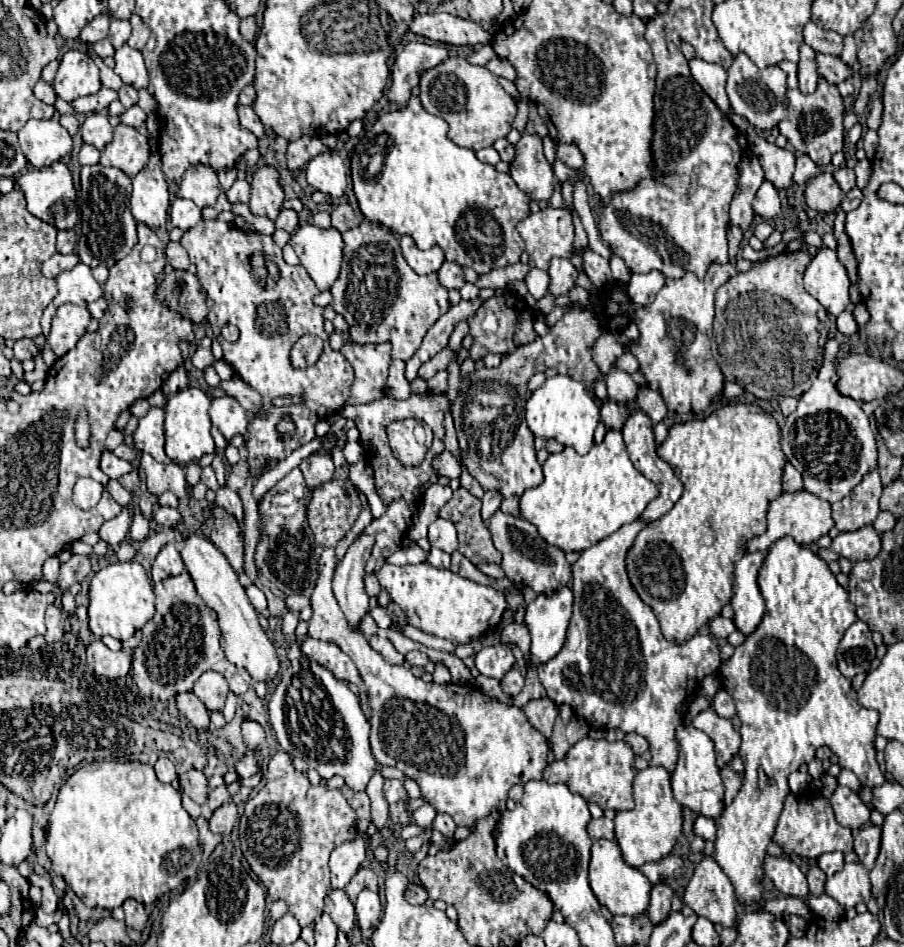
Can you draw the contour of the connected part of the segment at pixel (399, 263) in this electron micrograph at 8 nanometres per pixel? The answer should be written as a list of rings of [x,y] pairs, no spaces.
[[[361,222],[357,228],[343,232],[343,240],[345,248],[343,248],[341,276],[337,278],[337,284],[333,284],[331,288],[335,312],[347,318],[353,342],[357,344],[391,342],[393,344],[391,356],[407,362],[421,346],[421,340],[427,334],[427,330],[449,310],[447,290],[439,284],[437,274],[427,274],[427,276],[415,274],[401,254],[399,240],[393,236],[393,232],[389,232],[379,224]]]

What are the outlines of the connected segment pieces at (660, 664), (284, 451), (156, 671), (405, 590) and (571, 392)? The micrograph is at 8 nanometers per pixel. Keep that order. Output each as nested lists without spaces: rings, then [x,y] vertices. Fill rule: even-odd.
[[[641,520],[631,522],[631,524],[625,524],[625,526],[621,526],[613,536],[607,536],[605,540],[601,540],[601,542],[597,542],[595,546],[591,546],[591,548],[587,548],[587,550],[581,552],[579,560],[573,564],[573,588],[571,588],[571,590],[573,590],[575,602],[573,602],[573,618],[571,618],[571,624],[569,624],[569,630],[567,630],[565,646],[561,648],[561,652],[559,652],[553,660],[549,660],[547,664],[541,664],[537,670],[539,670],[539,680],[541,680],[543,688],[547,690],[547,696],[549,696],[555,704],[567,704],[567,706],[571,706],[573,712],[575,712],[577,716],[581,716],[593,730],[615,730],[615,728],[619,728],[619,730],[623,730],[625,734],[627,734],[627,732],[641,734],[641,736],[649,742],[649,750],[651,750],[651,756],[653,756],[651,764],[663,766],[663,768],[667,768],[669,772],[673,772],[673,764],[677,762],[677,742],[673,740],[673,736],[675,736],[677,724],[681,722],[679,708],[681,708],[681,704],[685,702],[685,698],[699,688],[699,684],[701,684],[701,680],[703,680],[705,676],[717,674],[717,670],[719,670],[719,666],[721,666],[721,658],[719,658],[719,646],[715,644],[715,640],[713,640],[709,634],[695,634],[691,640],[687,640],[687,642],[683,642],[683,644],[673,644],[673,642],[665,640],[663,634],[661,634],[661,628],[659,628],[659,622],[657,622],[653,610],[651,610],[647,604],[643,604],[643,600],[641,600],[641,598],[635,594],[635,590],[631,588],[631,584],[629,584],[629,580],[627,580],[627,572],[625,572],[625,554],[627,554],[627,550],[633,546],[633,540],[635,540],[635,536],[639,534],[639,530],[643,530],[643,528],[645,528],[645,524],[643,524]]]
[[[201,220],[195,228],[183,234],[181,246],[197,266],[197,278],[207,292],[207,320],[223,346],[223,360],[263,398],[263,410],[259,416],[249,420],[249,432],[245,438],[249,474],[259,478],[271,462],[285,460],[293,450],[311,442],[319,420],[331,418],[345,406],[355,378],[353,368],[341,352],[329,346],[329,334],[323,330],[323,308],[313,304],[319,288],[301,264],[289,266],[283,260],[281,248],[271,236],[245,232],[221,220]],[[267,302],[273,302],[273,320],[257,320],[257,308]],[[225,324],[235,324],[239,328],[237,342],[231,344],[221,338],[221,328]],[[305,334],[323,338],[325,346],[313,366],[295,370],[289,362],[289,350]],[[293,396],[305,396],[305,400],[301,404],[287,406],[273,404],[275,398]],[[285,414],[291,414],[297,424],[297,432],[287,442],[279,438],[275,428]]]
[[[187,572],[171,576],[155,584],[157,612],[143,626],[143,640],[133,650],[131,676],[141,694],[153,700],[169,700],[179,692],[189,692],[197,678],[207,672],[219,672],[229,682],[233,694],[243,694],[251,686],[251,676],[245,668],[231,664],[219,646],[219,624],[213,612],[197,596],[195,584]]]
[[[427,562],[417,566],[383,564],[377,576],[381,586],[389,590],[391,600],[405,610],[411,626],[427,634],[447,638],[453,644],[469,644],[479,640],[485,632],[499,624],[501,614],[507,608],[505,596],[501,596],[495,588],[465,580],[449,570],[437,570]]]
[[[563,374],[547,378],[541,388],[537,388],[529,400],[525,410],[525,420],[529,430],[543,438],[543,440],[557,440],[563,446],[571,446],[577,454],[587,454],[593,446],[593,432],[599,424],[599,408],[595,406],[593,398],[589,396],[587,388]]]

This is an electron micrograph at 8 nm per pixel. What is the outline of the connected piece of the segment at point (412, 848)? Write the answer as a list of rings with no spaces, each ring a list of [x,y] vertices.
[[[427,826],[425,828],[425,832],[421,835],[411,837],[405,841],[406,849],[409,852],[417,852],[419,848],[421,848],[421,844],[425,844],[425,842],[429,842],[431,835],[432,835],[432,827]]]

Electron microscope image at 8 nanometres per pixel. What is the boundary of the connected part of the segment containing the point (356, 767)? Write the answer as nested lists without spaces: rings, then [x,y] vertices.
[[[311,662],[309,670],[299,678],[281,678],[269,702],[269,720],[281,748],[289,756],[303,758],[325,780],[329,780],[333,774],[339,774],[345,778],[345,784],[349,788],[365,790],[365,784],[371,780],[373,772],[377,772],[377,762],[369,746],[369,720],[363,716],[357,696],[349,690],[349,686],[345,686],[341,680],[337,680],[329,670],[321,668],[319,664]]]

